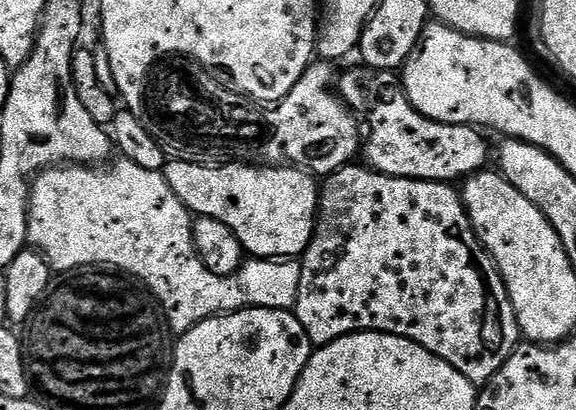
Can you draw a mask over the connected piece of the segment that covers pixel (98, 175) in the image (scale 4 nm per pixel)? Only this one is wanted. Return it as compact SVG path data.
M119 160L116 166L111 165L99 164L92 168L87 164L60 164L44 169L34 179L30 187L29 238L36 247L44 248L51 242L47 234L56 234L59 237L59 243L55 246L56 263L64 262L67 268L78 267L80 263L87 268L99 268L107 264L103 262L112 262L116 271L126 272L145 283L167 311L172 327L179 332L196 326L201 320L214 318L216 314L231 314L252 306L264 306L270 310L291 310L294 307L303 272L298 261L291 260L279 265L263 264L260 270L244 264L236 274L229 276L213 273L195 251L191 231L193 214L183 199L175 194L168 179L160 171L141 168L136 162Z

